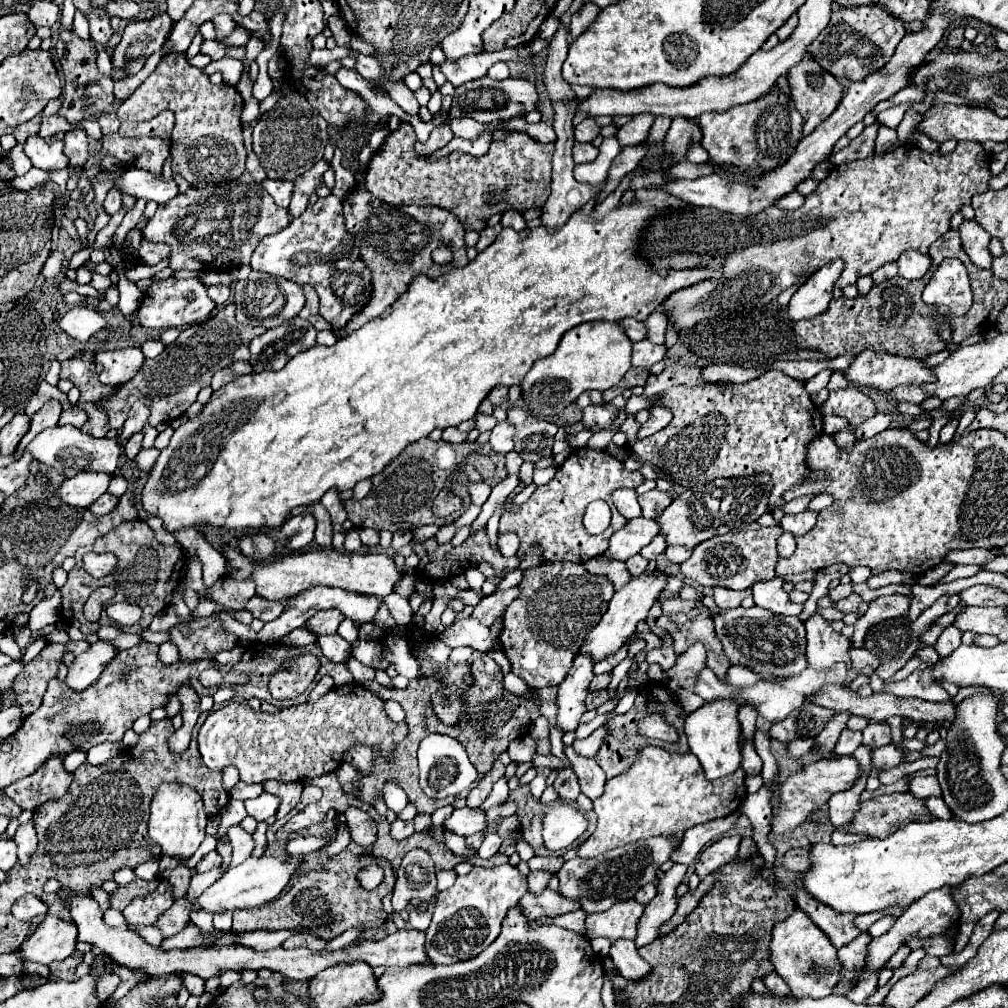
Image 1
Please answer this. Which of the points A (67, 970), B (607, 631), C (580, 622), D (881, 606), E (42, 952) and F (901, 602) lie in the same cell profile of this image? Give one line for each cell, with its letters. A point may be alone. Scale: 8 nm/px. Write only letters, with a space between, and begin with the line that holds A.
A
B
C
D F
E

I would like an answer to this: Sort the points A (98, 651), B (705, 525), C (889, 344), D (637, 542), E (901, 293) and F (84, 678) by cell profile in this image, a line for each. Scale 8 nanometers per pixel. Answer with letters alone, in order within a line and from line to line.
A F
B
C E
D

